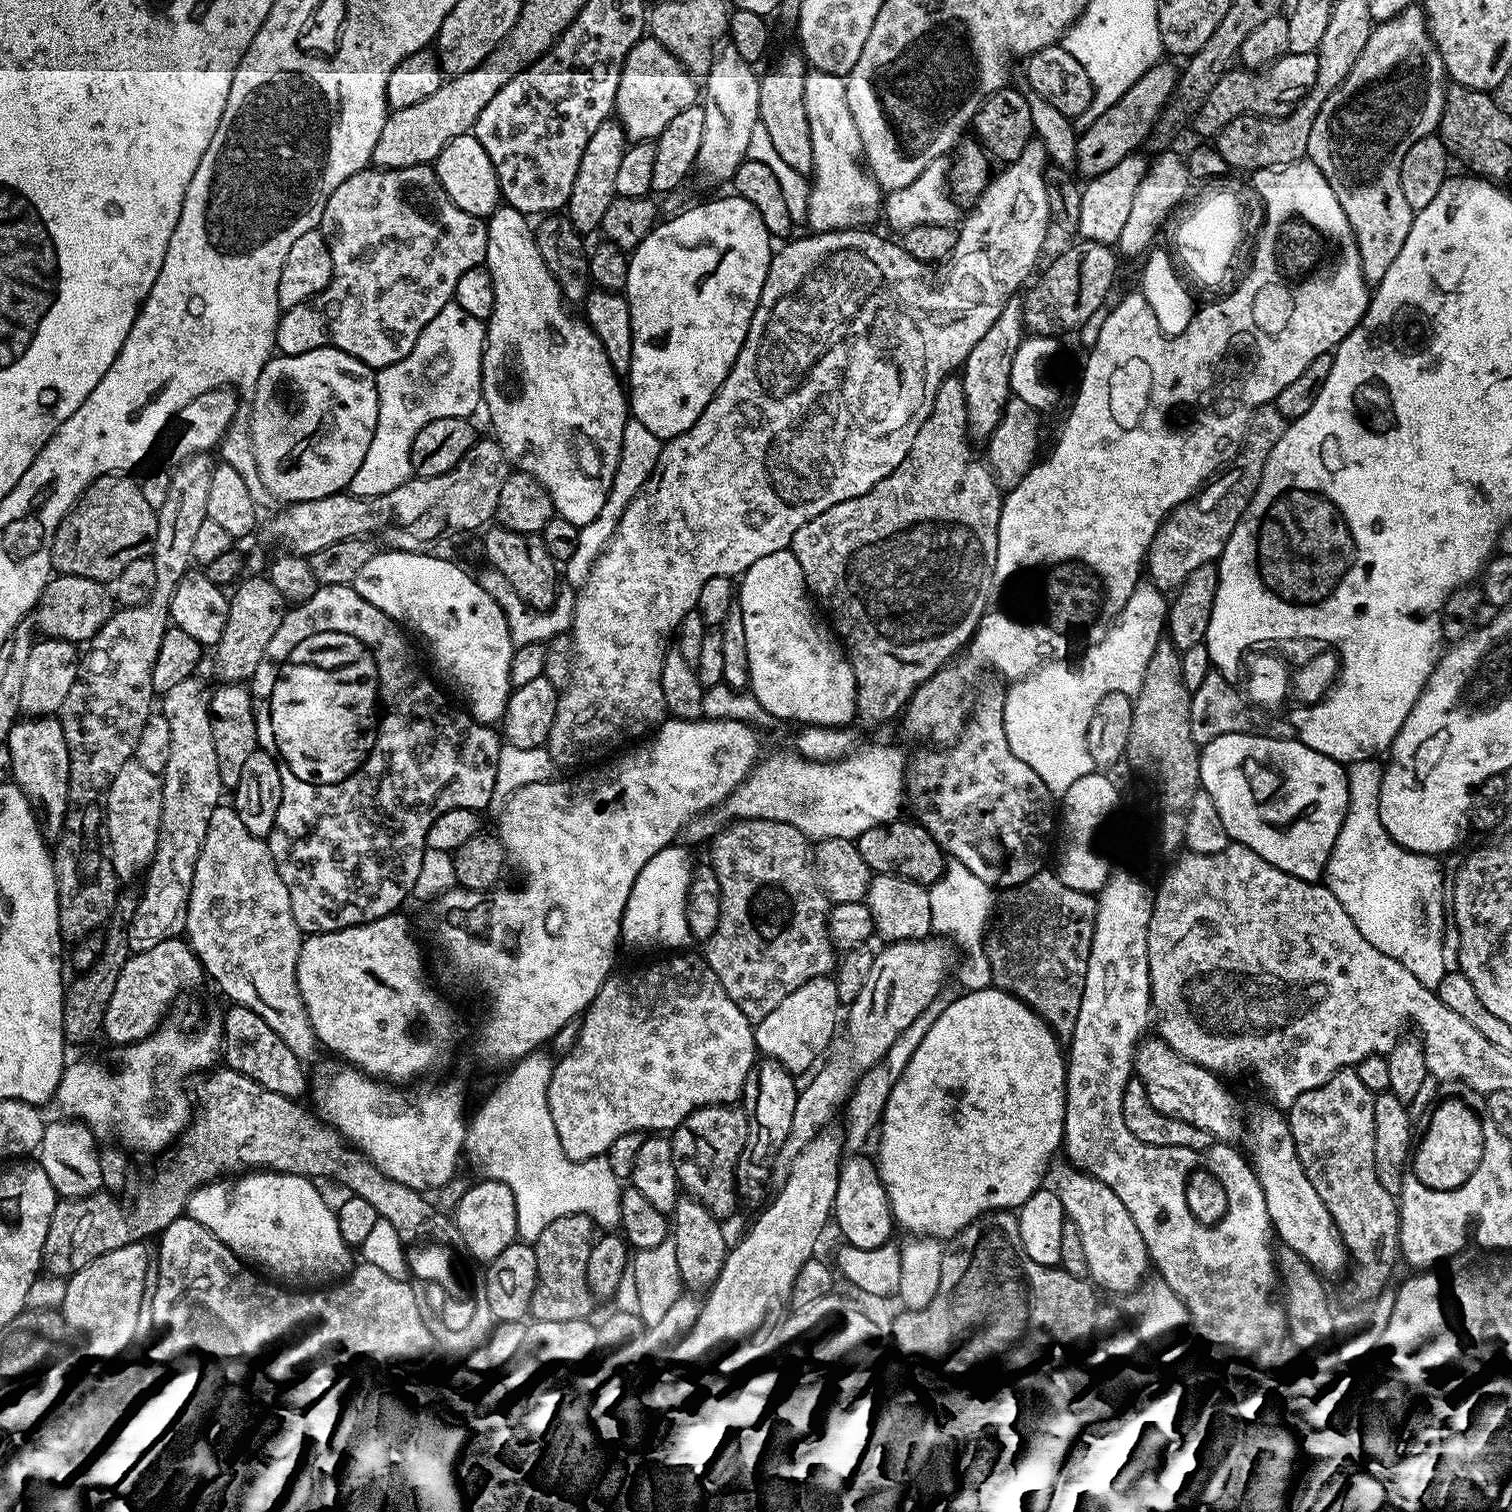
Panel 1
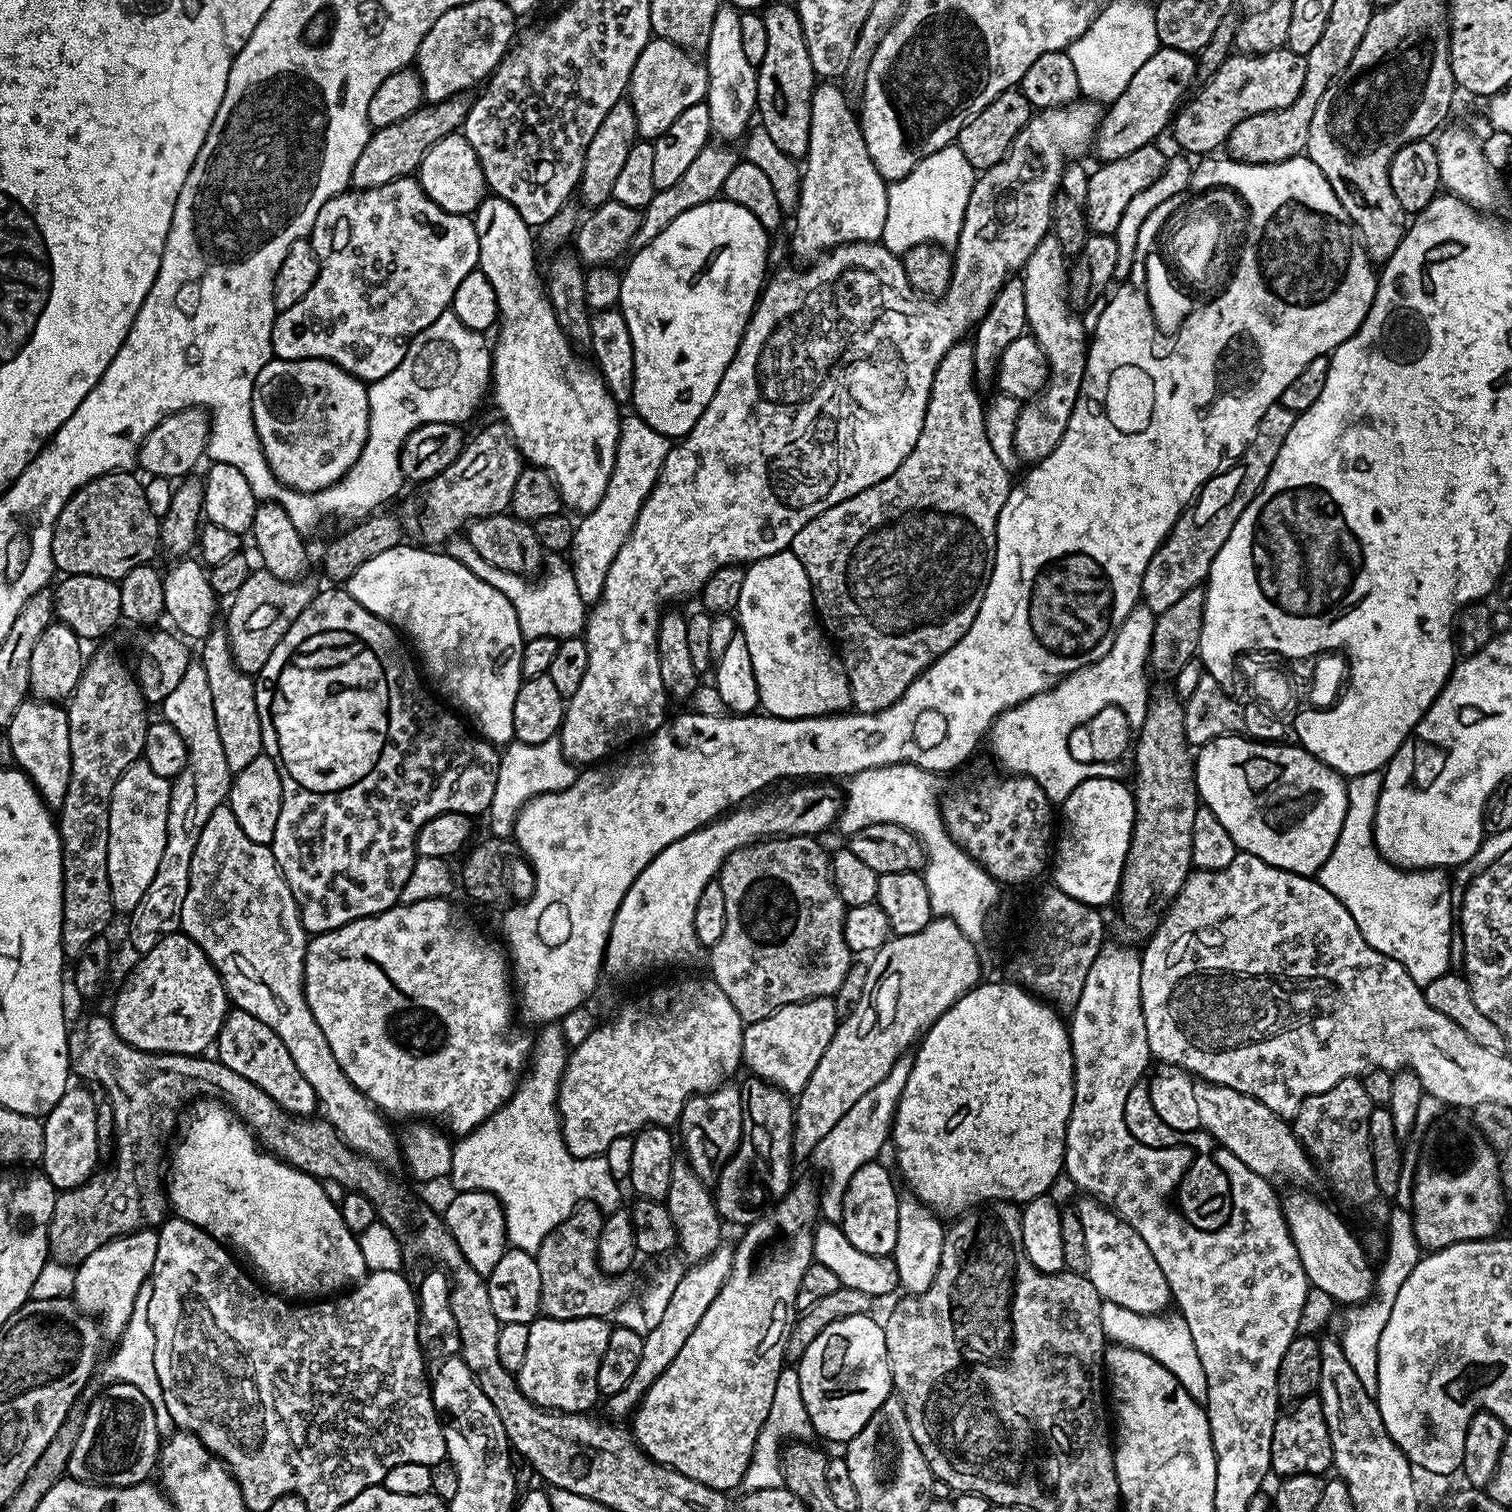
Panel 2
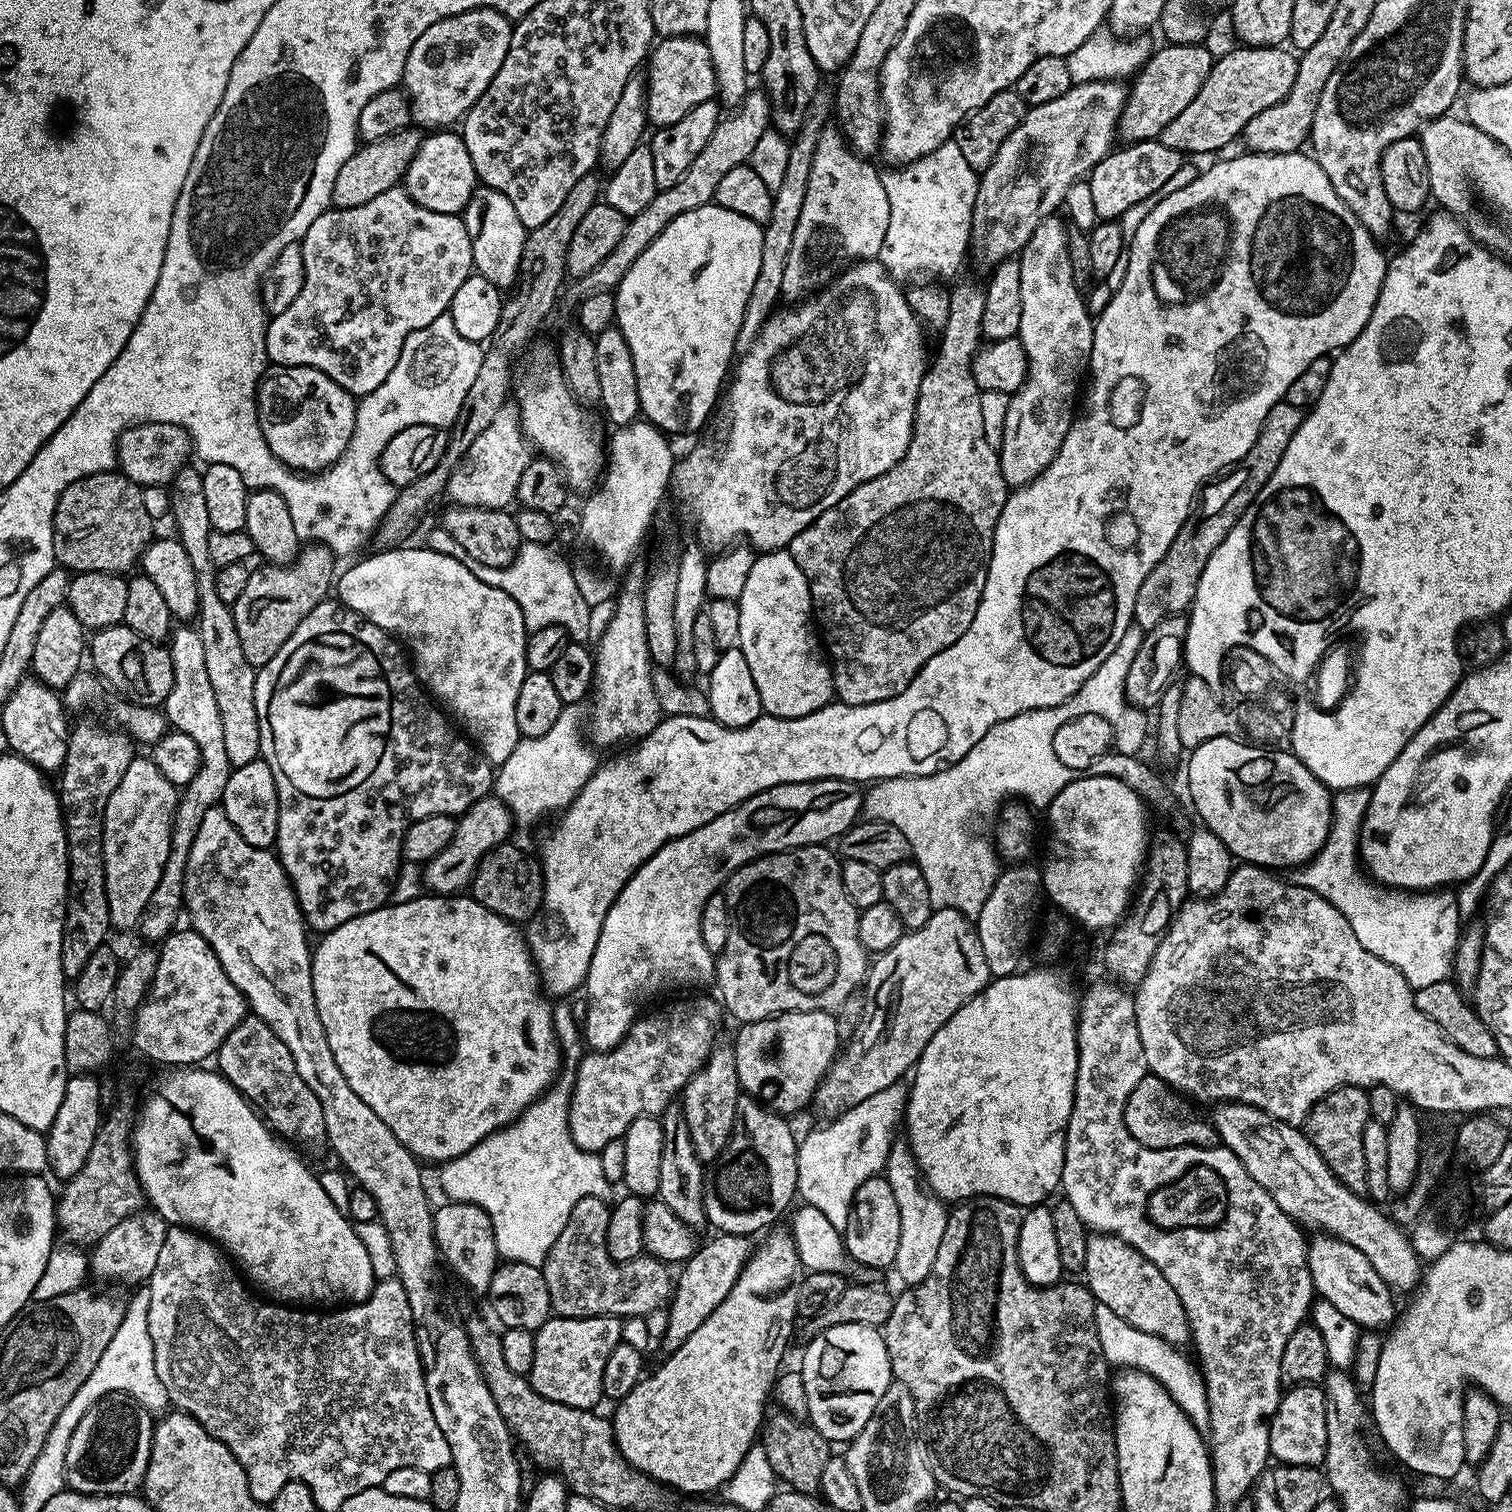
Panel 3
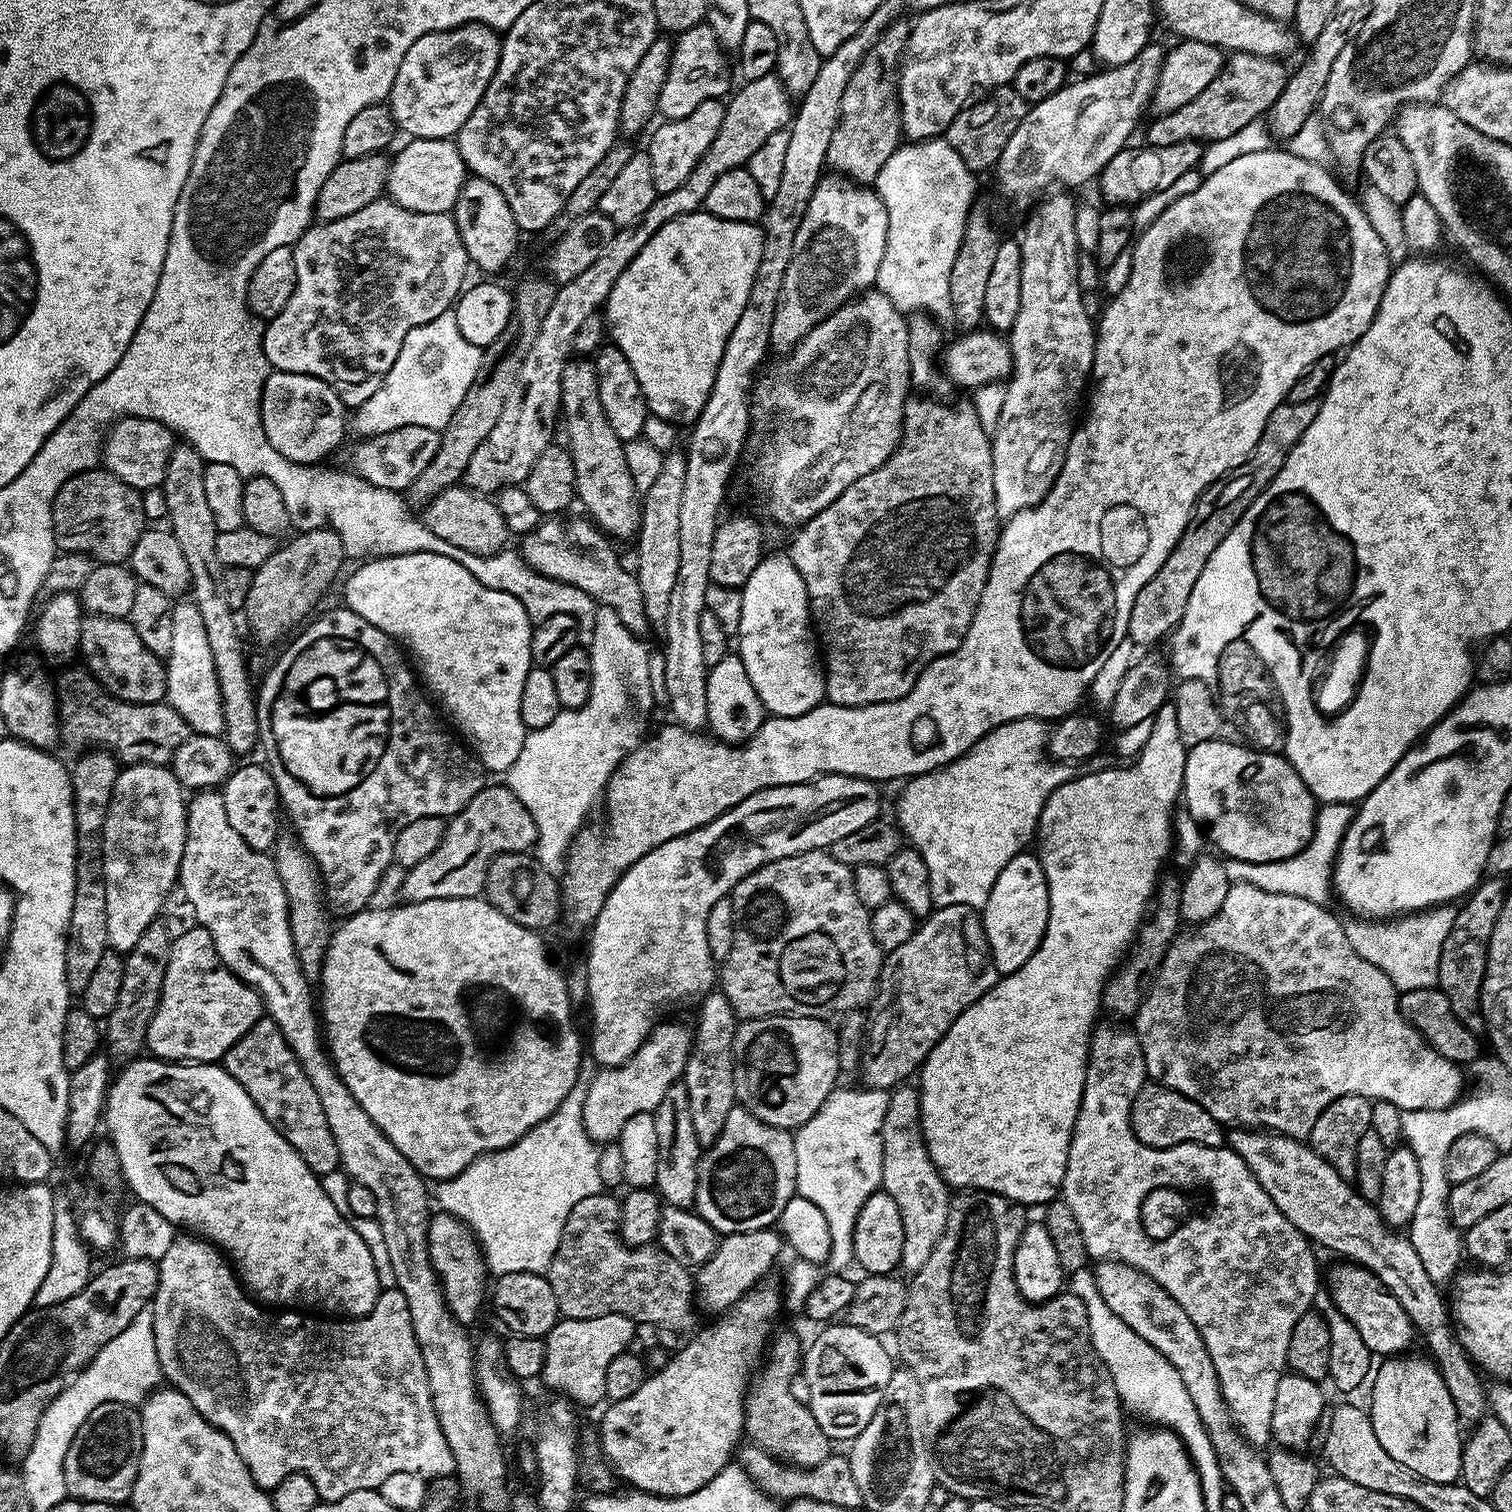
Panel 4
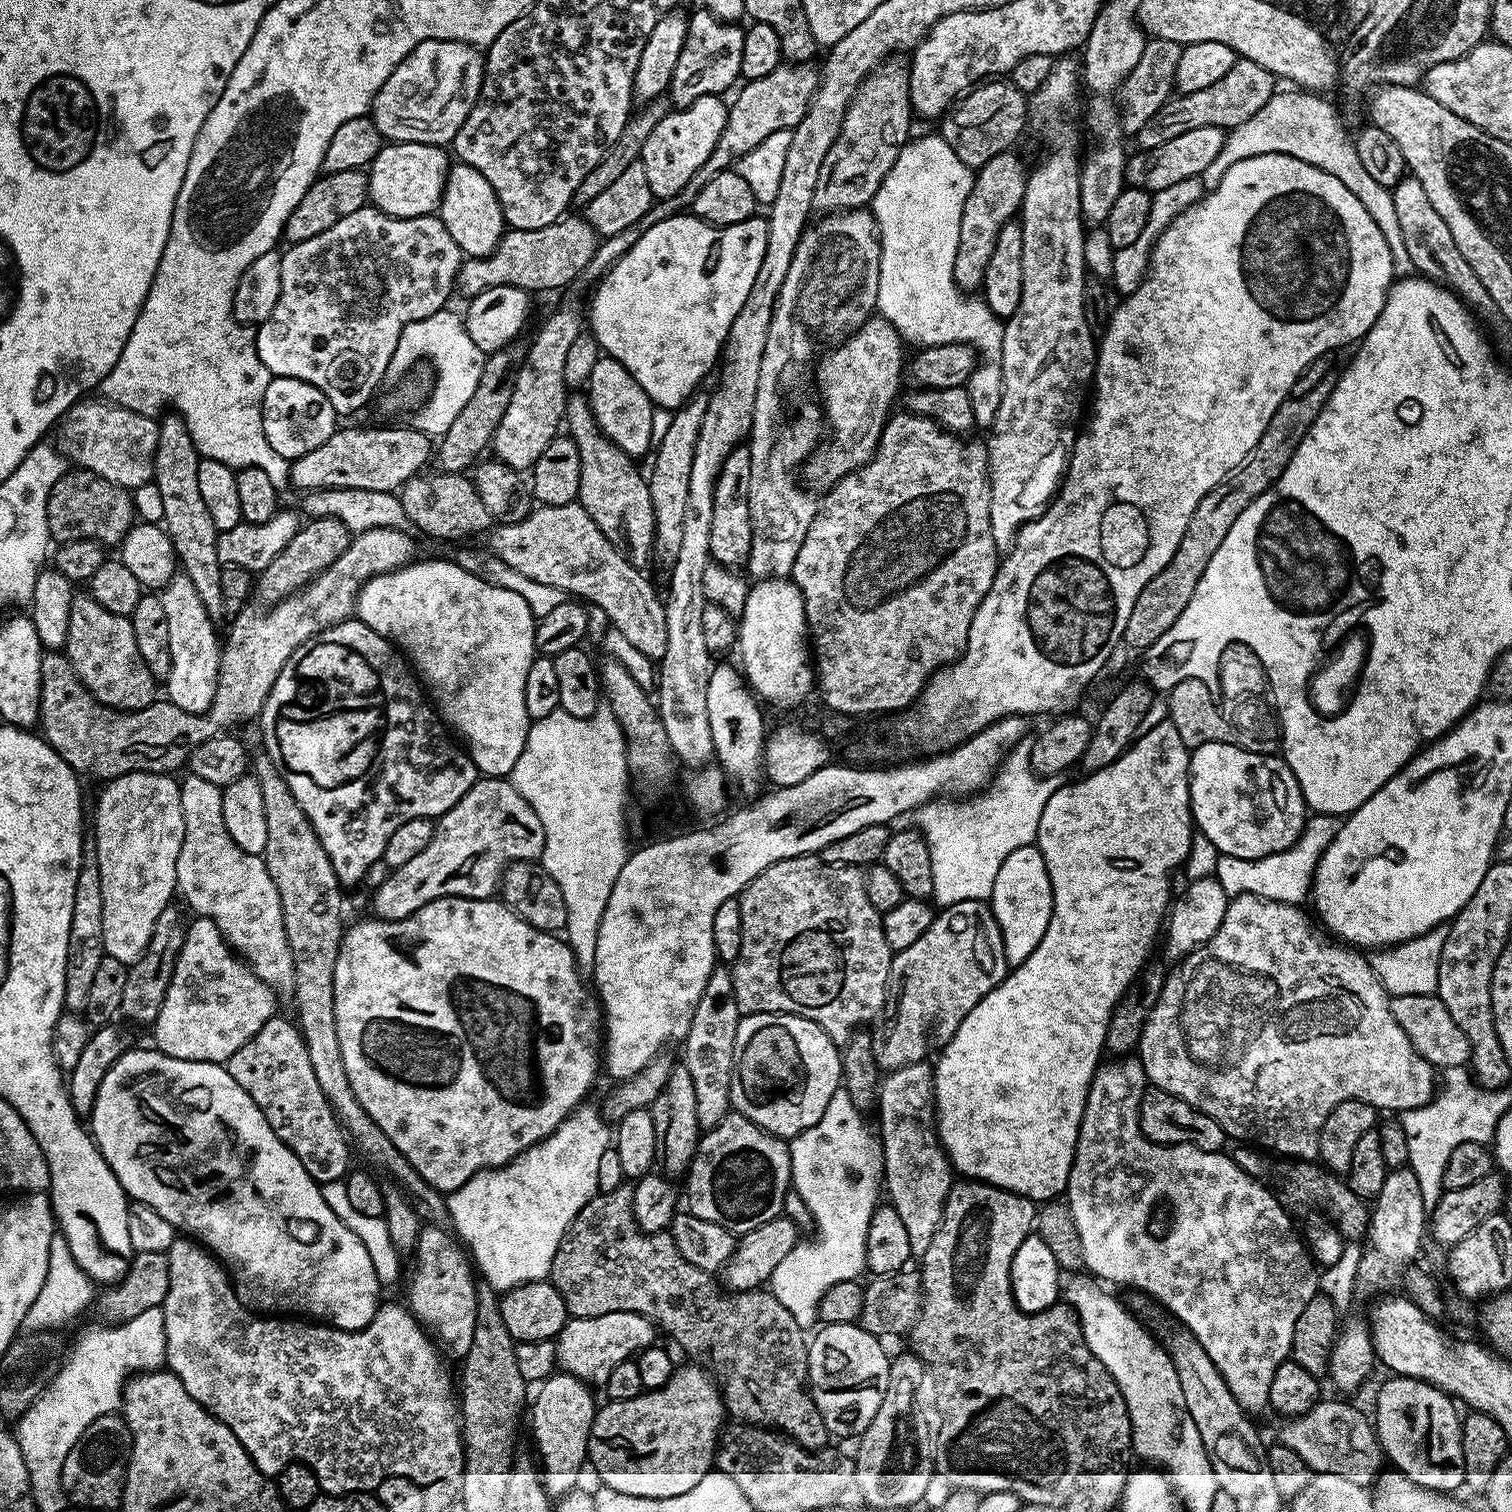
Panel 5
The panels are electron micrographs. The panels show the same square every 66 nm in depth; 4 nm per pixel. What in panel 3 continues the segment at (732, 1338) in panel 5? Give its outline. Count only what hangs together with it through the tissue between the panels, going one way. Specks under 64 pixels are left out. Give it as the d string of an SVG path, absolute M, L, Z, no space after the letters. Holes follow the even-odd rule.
M587 1196L582 1198L574 1206L574 1210L570 1210L570 1218L566 1222L566 1226L562 1226L562 1234L558 1234L558 1238L554 1242L554 1246L550 1246L548 1251L548 1257L544 1259L542 1265L542 1271L546 1278L546 1290L550 1294L550 1302L552 1303L552 1311L555 1315L565 1316L566 1318L578 1318L579 1320L585 1320L591 1316L619 1316L621 1318L627 1318L630 1316L642 1316L648 1317L652 1312L659 1312L671 1301L674 1293L674 1272L669 1265L665 1264L663 1260L655 1260L654 1257L642 1254L638 1258L634 1258L630 1262L622 1262L621 1264L617 1260L612 1260L610 1254L606 1250L606 1226L610 1222L610 1208L605 1201L599 1200L596 1196ZM783 1410L769 1415L766 1427L762 1432L762 1447L766 1450L766 1458L770 1458L770 1466L781 1481L784 1480L793 1492L820 1492L822 1470L826 1470L826 1462L834 1455L833 1445L810 1422L801 1422L795 1416L789 1416Z

